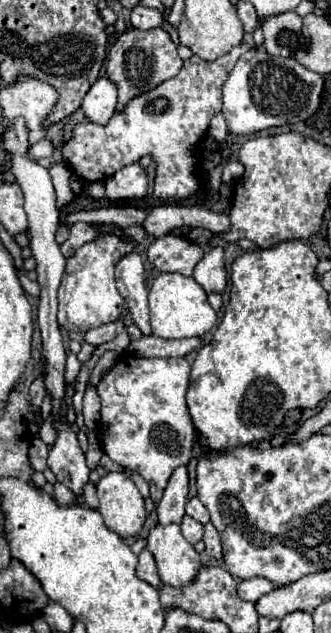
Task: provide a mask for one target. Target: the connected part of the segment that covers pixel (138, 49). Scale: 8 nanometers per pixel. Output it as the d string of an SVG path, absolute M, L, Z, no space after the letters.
M105 28L105 32L113 36L113 44L107 54L107 76L119 84L119 102L117 102L119 110L123 110L127 100L131 100L133 96L149 92L157 84L179 74L183 60L179 58L177 46L171 42L169 34L163 32L161 28L151 28L151 30L129 28L119 36L115 36L115 30Z

